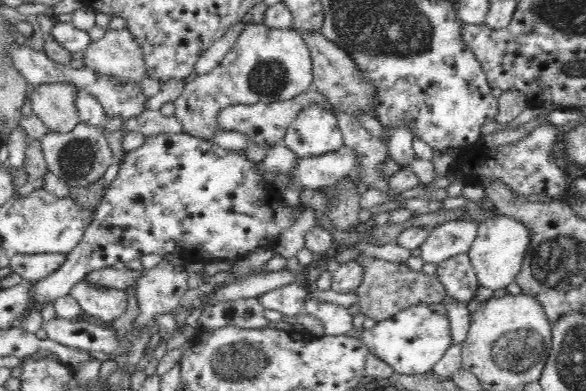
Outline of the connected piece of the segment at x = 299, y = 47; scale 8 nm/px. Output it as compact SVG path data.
M264 23L261 25L246 24L244 31L237 37L231 50L211 72L196 76L193 81L184 85L182 95L174 101L175 116L180 119L184 132L194 137L213 141L222 127L217 122L218 113L229 105L257 103L274 103L286 101L311 89L313 83L311 51L303 37L296 30L270 29Z

